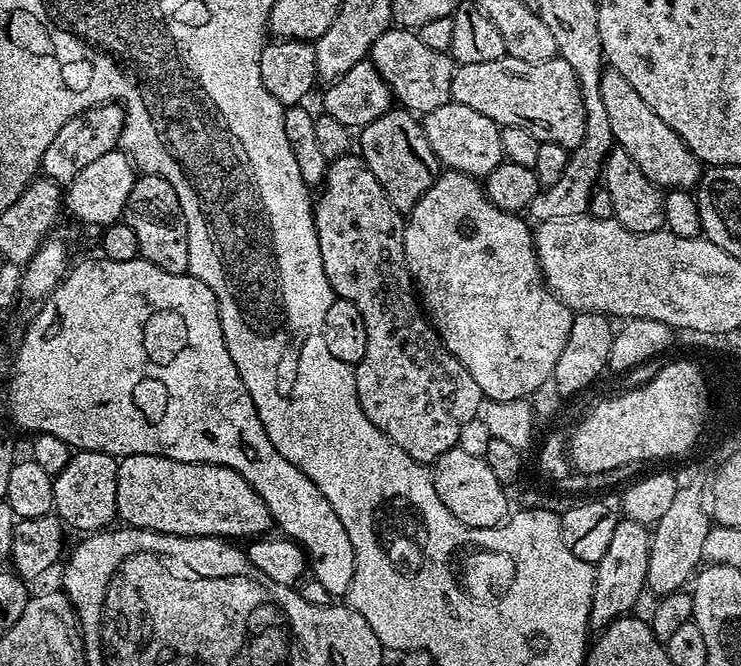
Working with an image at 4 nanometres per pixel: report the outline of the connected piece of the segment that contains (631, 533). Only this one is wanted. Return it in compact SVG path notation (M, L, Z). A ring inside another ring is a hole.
M621 519L620 525L610 538L610 547L606 554L594 565L596 581L592 591L592 605L586 621L589 629L603 630L609 623L620 616L627 616L639 602L640 595L645 595L648 583L648 559L652 538L649 529L637 520Z

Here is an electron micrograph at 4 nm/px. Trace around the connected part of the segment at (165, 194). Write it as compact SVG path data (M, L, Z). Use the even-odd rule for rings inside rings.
M155 174L141 175L130 190L130 198L124 207L122 220L137 235L140 256L143 259L170 274L188 272L188 223L182 214L182 202L178 202L178 194L174 194L174 186L170 186L166 178Z

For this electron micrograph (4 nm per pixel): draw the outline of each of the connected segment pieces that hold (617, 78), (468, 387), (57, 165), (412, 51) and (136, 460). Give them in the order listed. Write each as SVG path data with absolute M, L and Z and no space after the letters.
M611 67L602 74L600 89L606 114L610 117L612 139L626 150L626 154L630 154L630 158L634 158L634 162L638 162L638 170L642 170L642 174L646 174L646 178L661 190L695 189L702 175L702 161L684 144L677 132L654 114L650 106L646 106L642 94L638 94L638 90L634 90L634 86L630 86L630 82Z
M356 154L337 156L335 160L329 163L328 172L324 175L324 182L319 192L320 197L317 195L314 200L314 222L318 234L318 250L322 254L322 266L326 270L326 278L330 282L333 293L337 297L354 302L354 306L358 306L358 314L362 314L362 322L366 322L366 354L354 368L358 402L362 406L366 418L370 418L370 422L374 422L374 426L378 426L378 430L382 430L382 434L386 434L386 438L390 438L399 448L406 450L406 454L410 454L410 458L414 458L418 463L425 466L431 465L442 454L446 454L446 450L457 447L462 434L462 426L466 426L466 422L477 419L479 412L476 411L480 408L482 385L474 382L474 378L470 378L470 370L466 370L466 366L462 366L462 362L458 362L458 358L454 358L444 349L440 342L440 336L436 329L432 327L417 293L414 291L412 276L406 266L406 250L404 249L405 217L393 206L390 198L386 198L382 186L378 186L378 178L374 178L374 174L370 174L364 159Z
M119 103L96 104L84 112L78 112L69 118L62 130L58 130L58 134L54 134L54 142L46 146L38 165L39 171L47 179L67 186L72 183L73 178L82 174L85 166L90 166L90 162L102 158L102 154L113 151L119 145L123 129L124 110Z
M399 26L388 28L374 42L370 59L391 88L395 103L411 113L423 114L452 100L452 79L457 65L447 51L426 46L415 31Z
M134 454L125 456L118 463L118 502L116 503L116 515L127 527L148 528L151 532L165 532L171 536L218 536L221 538L236 538L232 536L248 536L256 538L269 527L273 527L274 521L266 502L259 493L250 486L250 482L242 474L222 466L221 464L195 464L194 462L178 462L174 458L165 456L151 456L150 454Z

